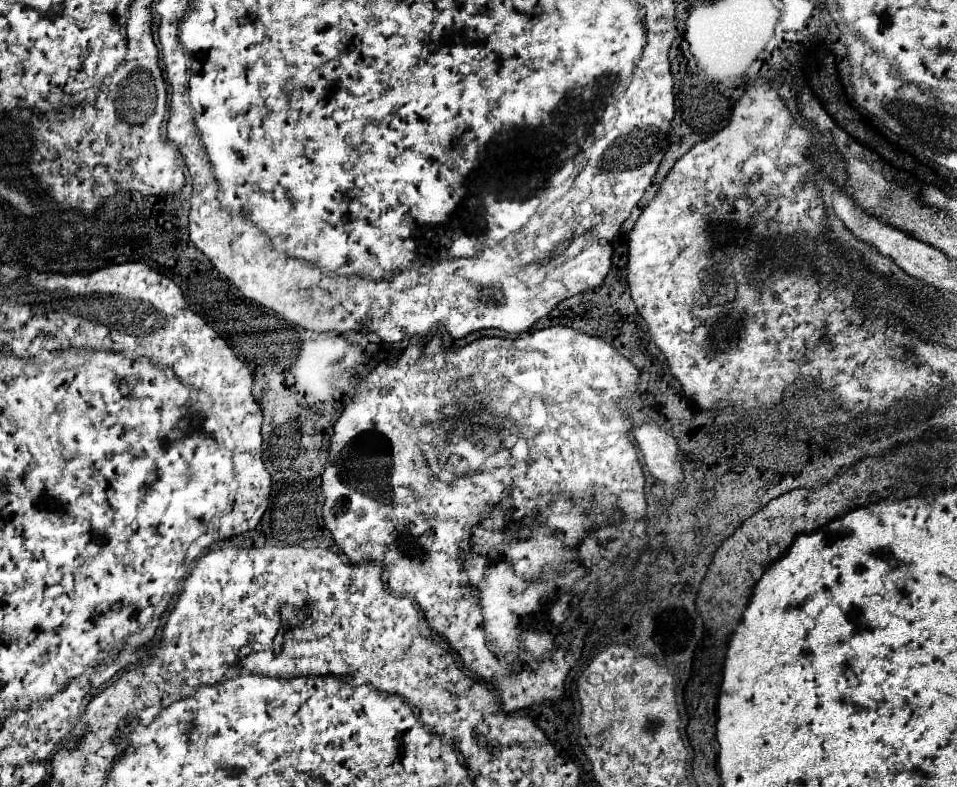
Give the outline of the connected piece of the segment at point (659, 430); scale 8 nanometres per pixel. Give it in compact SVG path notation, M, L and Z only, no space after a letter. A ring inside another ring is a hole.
M649 420L635 426L633 436L639 444L639 450L643 452L649 472L669 486L681 484L683 474L677 456L677 442L669 432L665 432L665 426L661 422Z

